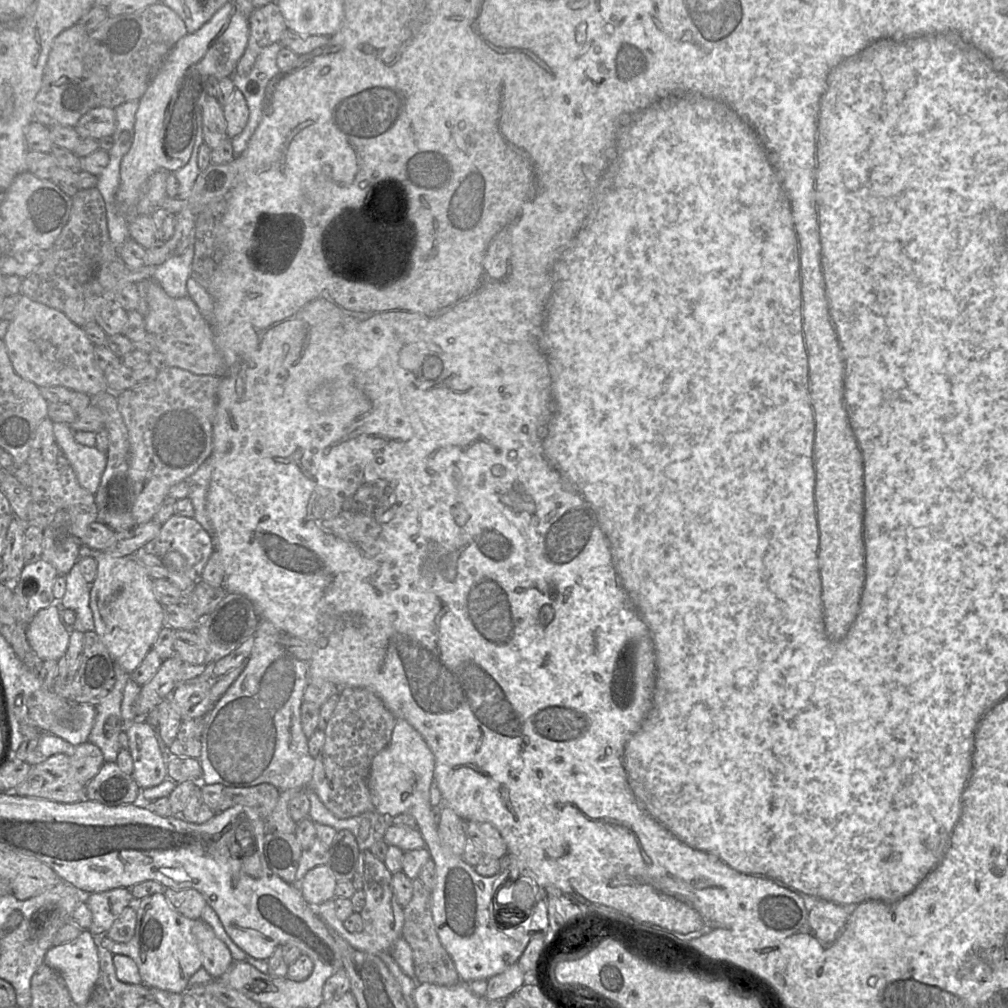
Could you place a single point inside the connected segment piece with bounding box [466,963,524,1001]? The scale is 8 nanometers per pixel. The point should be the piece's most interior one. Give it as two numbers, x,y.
502,985

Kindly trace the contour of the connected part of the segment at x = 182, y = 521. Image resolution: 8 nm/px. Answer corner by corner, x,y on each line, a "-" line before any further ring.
174,514
160,525
159,534
151,542
149,549
160,558
168,551
176,551
182,556
183,569
168,570
167,579
185,595
191,594
195,584
201,579
201,573
213,553
213,543
209,534
194,518

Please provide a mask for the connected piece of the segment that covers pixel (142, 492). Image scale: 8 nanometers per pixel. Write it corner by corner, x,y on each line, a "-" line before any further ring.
166,367
152,382
117,394
118,409
128,433
127,479
135,525
153,520
170,488
185,481
209,458
220,379

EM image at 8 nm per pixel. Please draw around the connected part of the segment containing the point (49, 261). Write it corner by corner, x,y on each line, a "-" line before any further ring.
95,186
78,190
72,196
71,212
67,223
37,269
22,278
20,293
35,302
64,313
73,323
79,327
84,327
95,320
95,315
103,304
115,299
116,292
122,286
127,283
137,284
145,279
150,279
156,267
143,265
132,269
123,262
110,240
106,203

